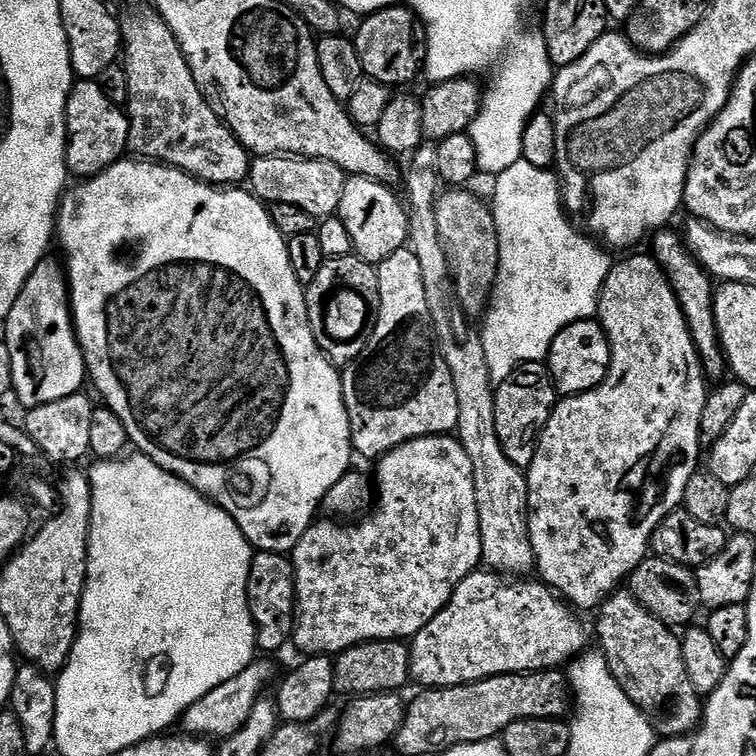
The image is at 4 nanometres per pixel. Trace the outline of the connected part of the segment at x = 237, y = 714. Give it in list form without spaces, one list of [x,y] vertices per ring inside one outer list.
[[[263,658],[253,660],[246,666],[246,670],[239,672],[233,680],[222,682],[222,686],[210,690],[210,694],[206,694],[201,700],[194,702],[194,706],[184,711],[182,725],[184,724],[185,730],[183,731],[192,738],[211,738],[216,742],[227,740],[229,736],[242,730],[242,726],[246,726],[252,708],[255,707],[257,700],[265,695],[264,687],[272,679],[275,681],[277,679],[275,676],[276,668],[270,661]]]

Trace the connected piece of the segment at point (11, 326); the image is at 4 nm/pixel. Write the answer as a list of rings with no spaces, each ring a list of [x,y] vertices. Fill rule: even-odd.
[[[52,258],[41,260],[36,267],[3,328],[12,363],[11,391],[16,392],[24,410],[75,396],[83,389],[80,387],[84,380],[86,384],[84,351],[76,339],[76,325],[72,322],[68,278],[65,269],[61,265],[59,268]]]

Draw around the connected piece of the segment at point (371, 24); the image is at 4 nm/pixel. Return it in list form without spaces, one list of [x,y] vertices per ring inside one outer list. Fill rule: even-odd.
[[[408,6],[387,8],[363,17],[354,35],[358,58],[362,58],[364,75],[385,86],[408,84],[425,71],[428,63],[428,29]]]

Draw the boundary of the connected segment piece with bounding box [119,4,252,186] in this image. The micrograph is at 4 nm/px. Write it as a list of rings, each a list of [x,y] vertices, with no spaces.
[[[132,4],[119,17],[120,35],[123,40],[122,60],[128,63],[128,104],[126,111],[130,122],[128,147],[137,157],[151,160],[157,164],[167,164],[190,174],[195,180],[203,180],[213,186],[240,186],[248,179],[252,171],[252,160],[247,148],[240,139],[228,129],[221,113],[208,105],[209,97],[205,89],[196,81],[190,70],[188,60],[184,57],[178,38],[170,26],[161,18],[160,13],[151,7],[143,8]]]

